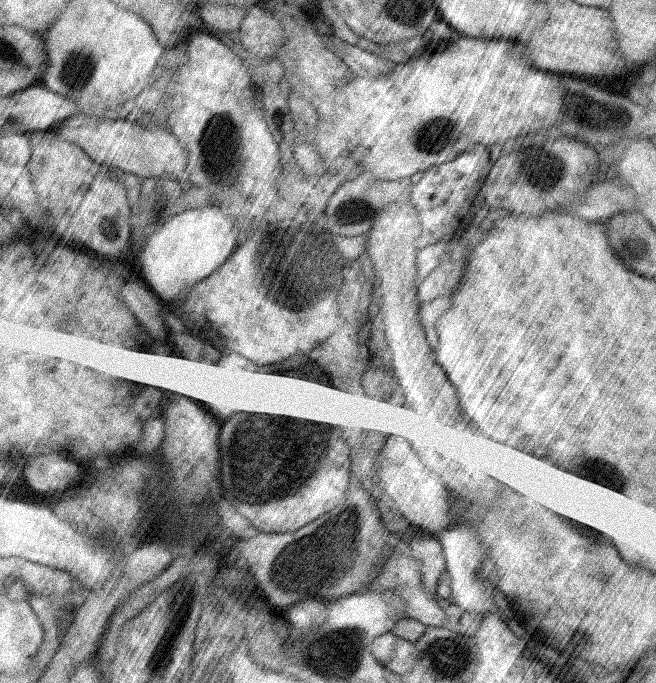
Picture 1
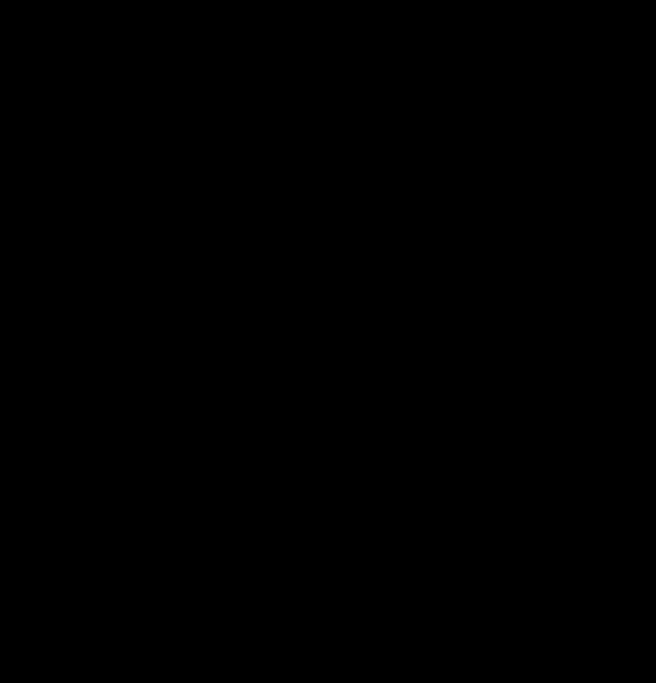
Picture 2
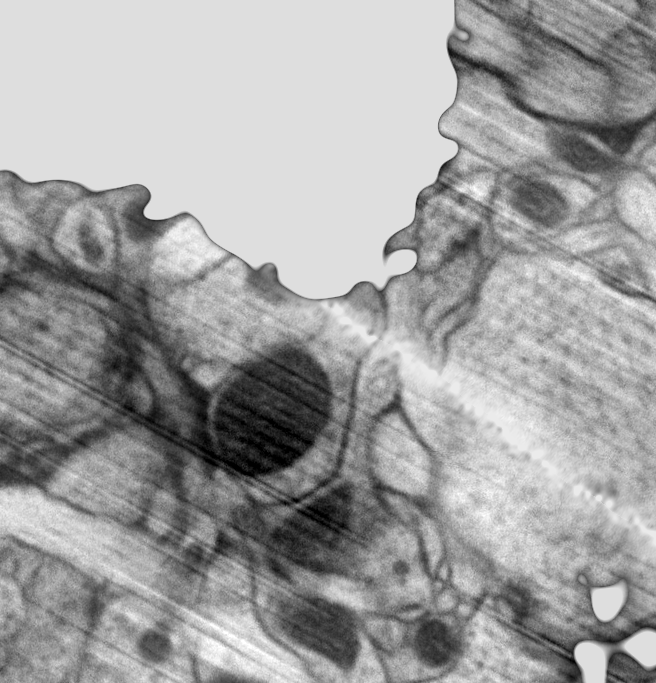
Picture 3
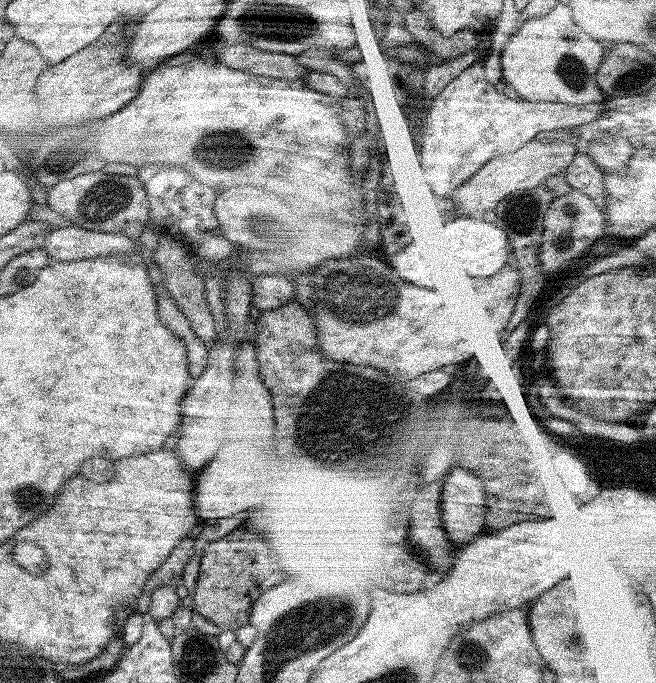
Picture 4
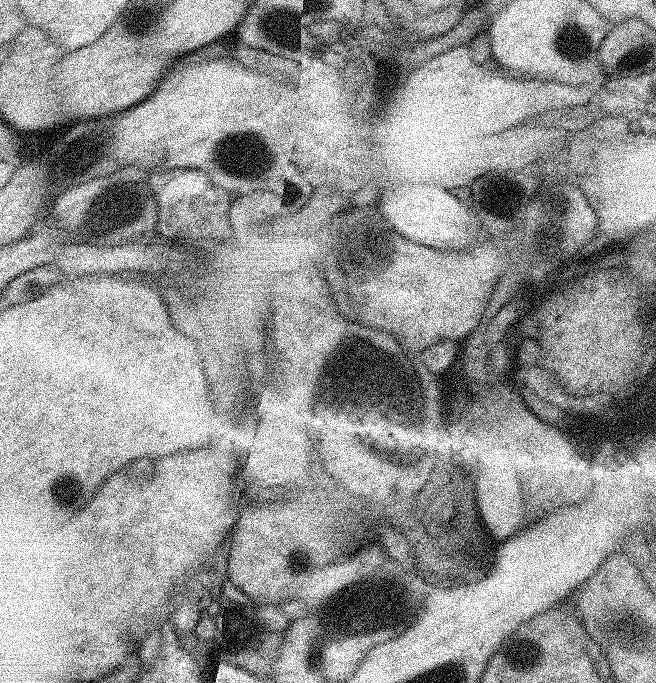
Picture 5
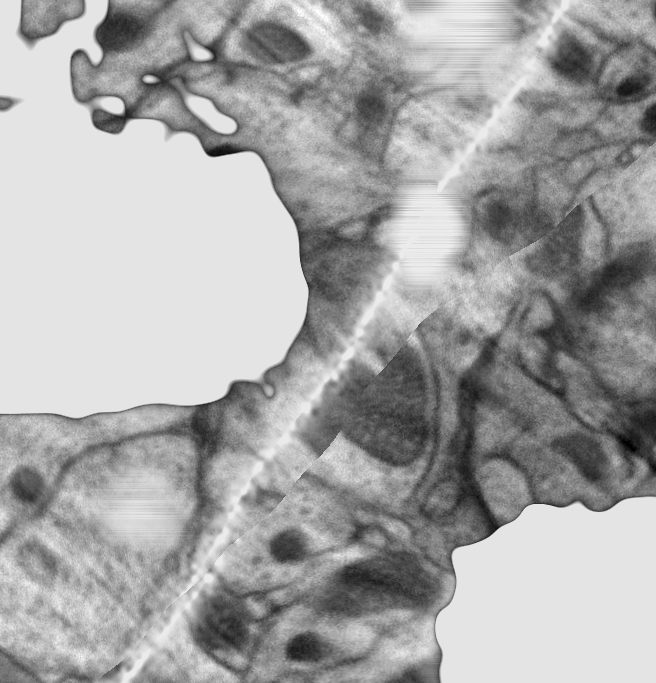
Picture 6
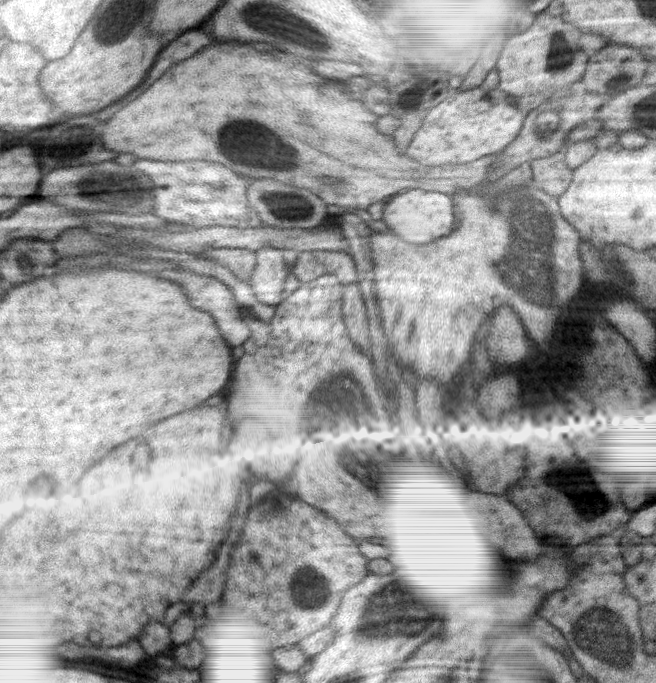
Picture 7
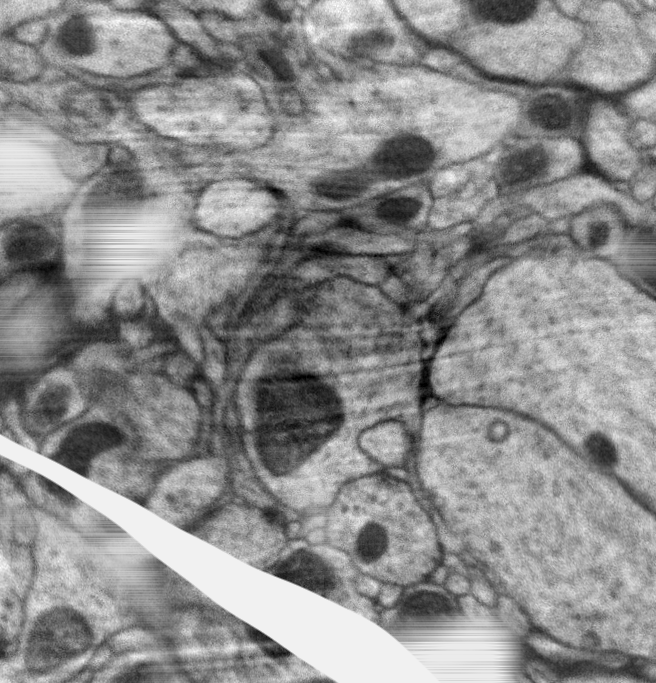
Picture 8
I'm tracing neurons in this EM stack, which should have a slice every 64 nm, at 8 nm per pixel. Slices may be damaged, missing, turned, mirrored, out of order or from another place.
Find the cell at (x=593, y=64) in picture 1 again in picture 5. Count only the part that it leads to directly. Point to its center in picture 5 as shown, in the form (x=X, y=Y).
(x=121, y=70)

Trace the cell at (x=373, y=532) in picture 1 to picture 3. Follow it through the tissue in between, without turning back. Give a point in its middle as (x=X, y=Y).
(x=315, y=530)

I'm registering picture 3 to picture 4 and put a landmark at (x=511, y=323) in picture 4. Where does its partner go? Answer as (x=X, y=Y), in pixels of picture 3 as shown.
(x=149, y=328)

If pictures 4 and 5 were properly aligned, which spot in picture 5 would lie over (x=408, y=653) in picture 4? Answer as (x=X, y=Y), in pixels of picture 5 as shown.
(x=456, y=651)

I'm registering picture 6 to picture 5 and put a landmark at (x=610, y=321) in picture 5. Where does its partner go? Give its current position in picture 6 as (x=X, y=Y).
(x=637, y=334)

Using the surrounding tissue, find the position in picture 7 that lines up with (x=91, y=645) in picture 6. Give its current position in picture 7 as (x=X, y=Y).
(x=95, y=616)

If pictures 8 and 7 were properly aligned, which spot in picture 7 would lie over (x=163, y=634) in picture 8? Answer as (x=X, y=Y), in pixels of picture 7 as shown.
(x=514, y=621)

